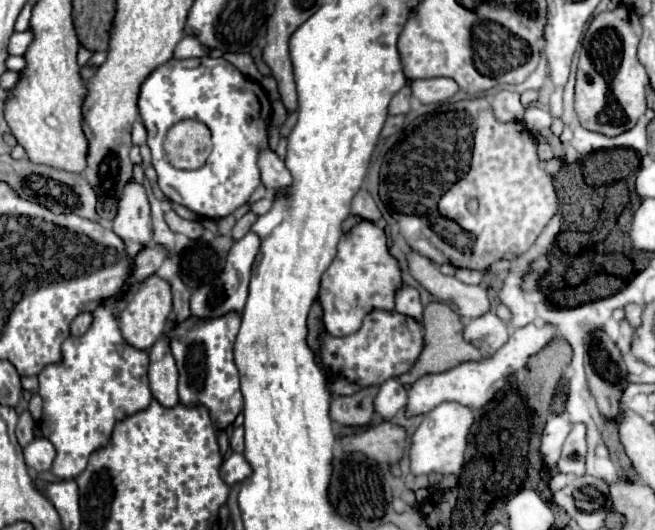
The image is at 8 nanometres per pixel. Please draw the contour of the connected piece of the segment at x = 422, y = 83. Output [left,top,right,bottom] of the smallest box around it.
[412,78,460,104]

